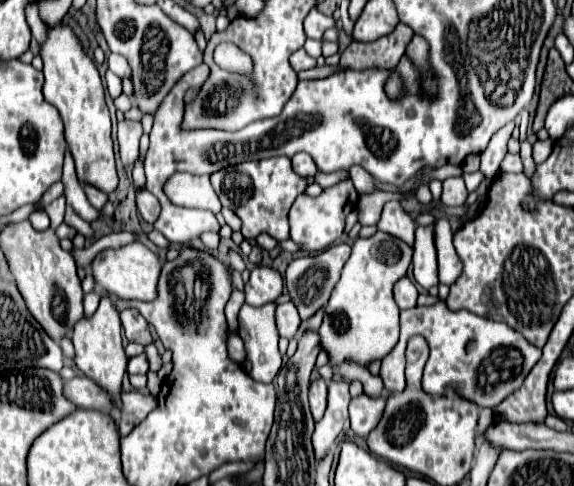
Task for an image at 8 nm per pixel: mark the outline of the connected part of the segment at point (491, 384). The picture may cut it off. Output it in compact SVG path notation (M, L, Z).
M436 302L434 306L416 306L410 310L402 310L400 340L394 350L386 354L386 358L382 358L380 376L384 380L386 390L404 390L404 344L416 334L424 336L430 344L430 358L424 368L422 388L428 394L438 396L442 396L442 392L446 390L452 390L462 398L474 402L478 408L494 408L502 400L506 400L514 390L518 390L542 354L540 348L526 342L522 334L518 334L504 322L482 318L466 310L452 312L446 302Z

